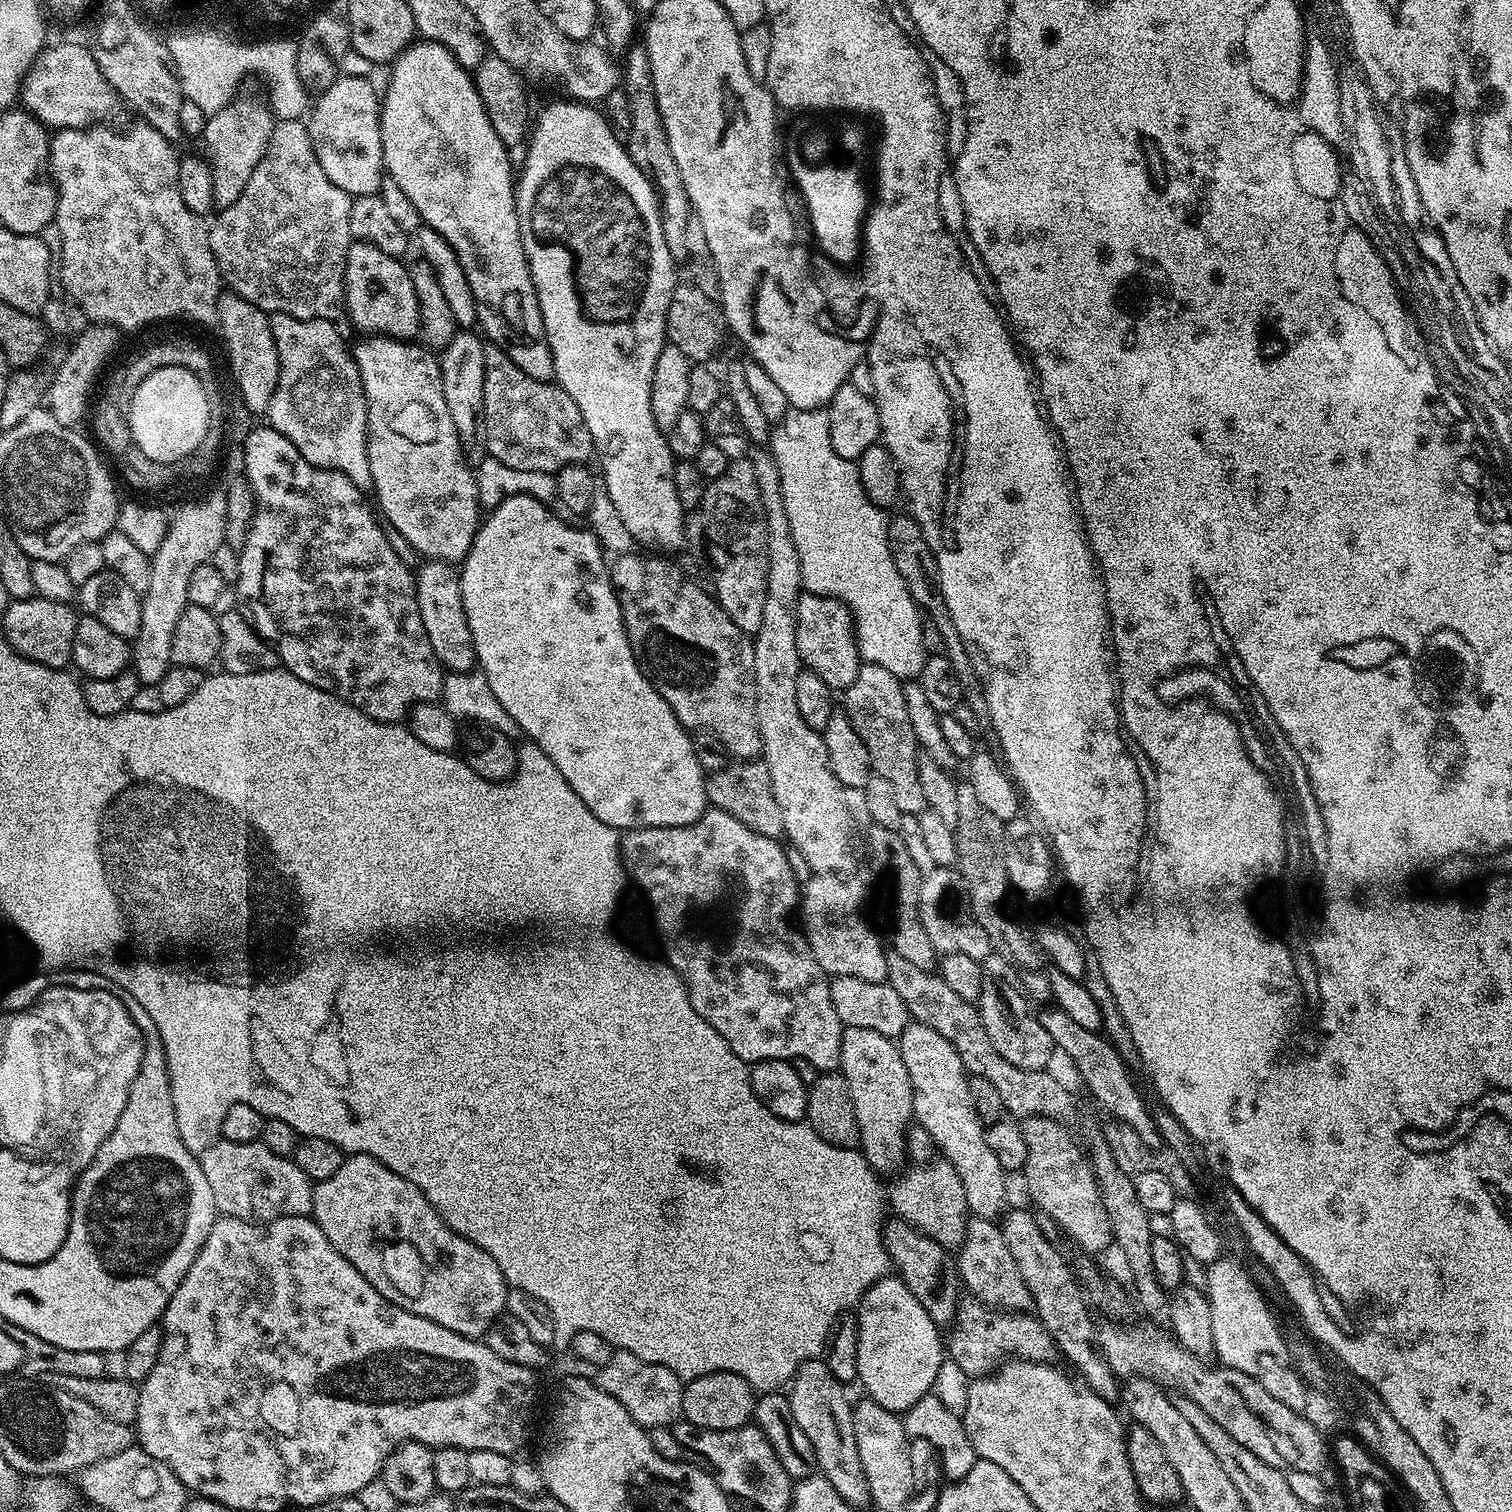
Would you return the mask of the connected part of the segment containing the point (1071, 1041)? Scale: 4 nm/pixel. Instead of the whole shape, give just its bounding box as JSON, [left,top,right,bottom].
[1039,1006,1162,1150]

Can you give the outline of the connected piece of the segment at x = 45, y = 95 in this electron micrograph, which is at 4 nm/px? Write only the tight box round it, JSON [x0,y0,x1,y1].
[19,44,118,130]

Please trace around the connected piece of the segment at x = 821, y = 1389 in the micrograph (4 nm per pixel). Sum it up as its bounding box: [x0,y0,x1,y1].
[787,1358,872,1510]

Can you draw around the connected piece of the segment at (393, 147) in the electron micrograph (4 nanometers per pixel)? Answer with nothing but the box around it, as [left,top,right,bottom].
[380,38,554,381]

